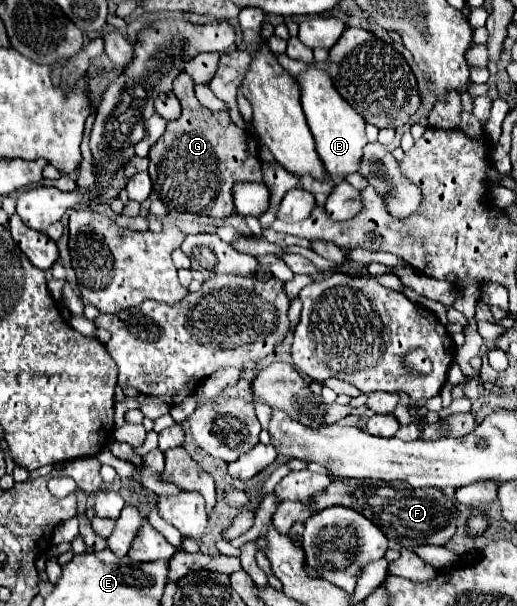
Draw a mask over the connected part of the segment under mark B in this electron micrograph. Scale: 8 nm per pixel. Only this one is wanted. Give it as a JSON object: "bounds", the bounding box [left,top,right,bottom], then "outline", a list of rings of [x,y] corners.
{"bounds":[299,66,368,177],"outline":[[[315,66],[309,67],[299,79],[302,87],[302,107],[308,119],[308,127],[316,139],[316,151],[324,165],[324,171],[332,177],[346,177],[358,171],[358,163],[362,159],[362,149],[368,143],[364,135],[364,119],[344,103],[344,99],[334,89],[328,73]]]}

